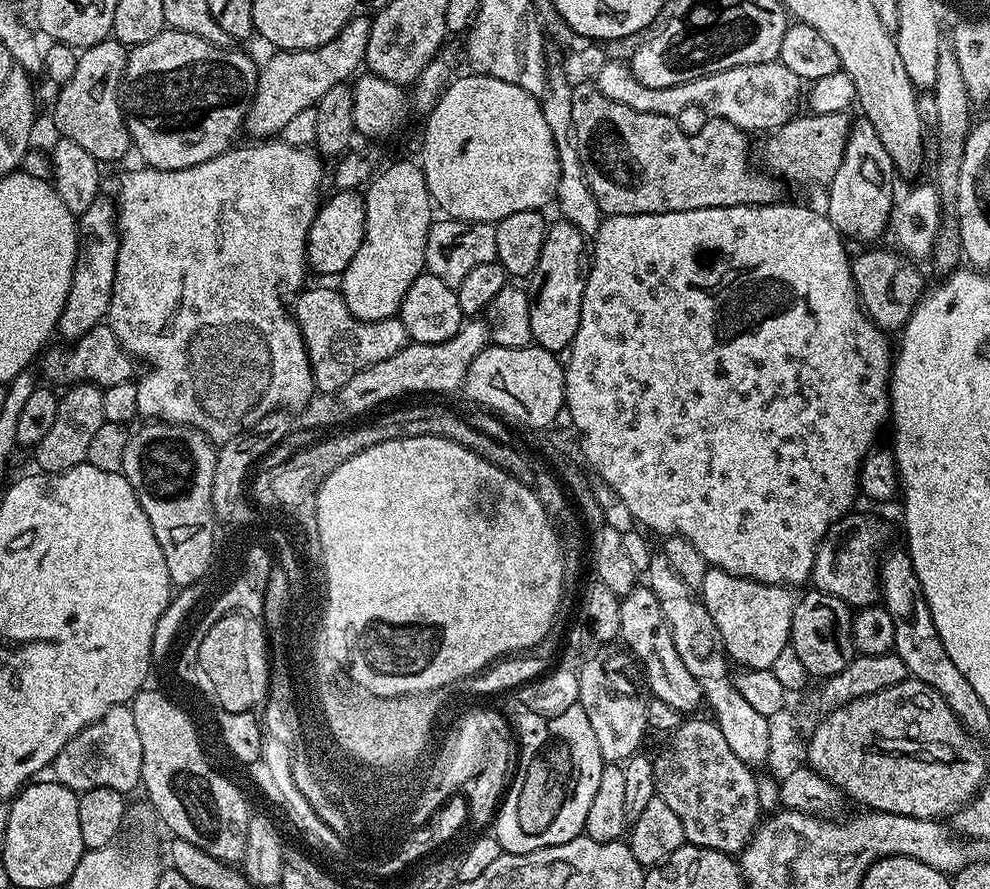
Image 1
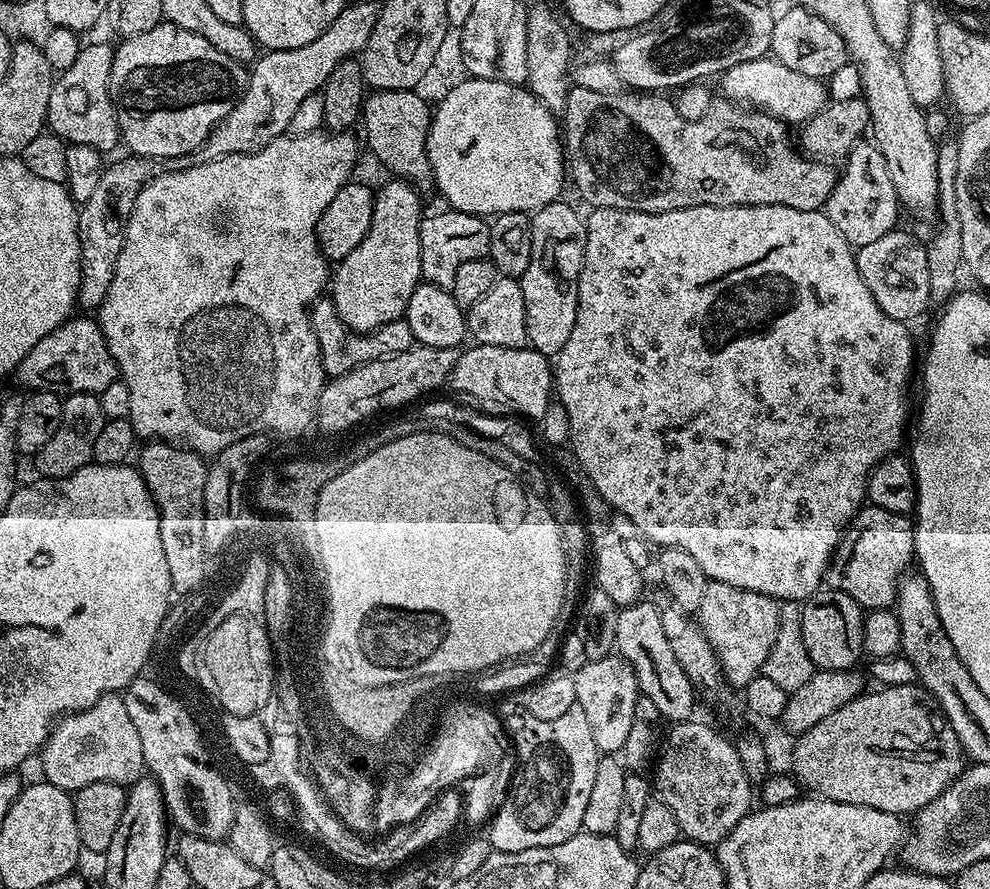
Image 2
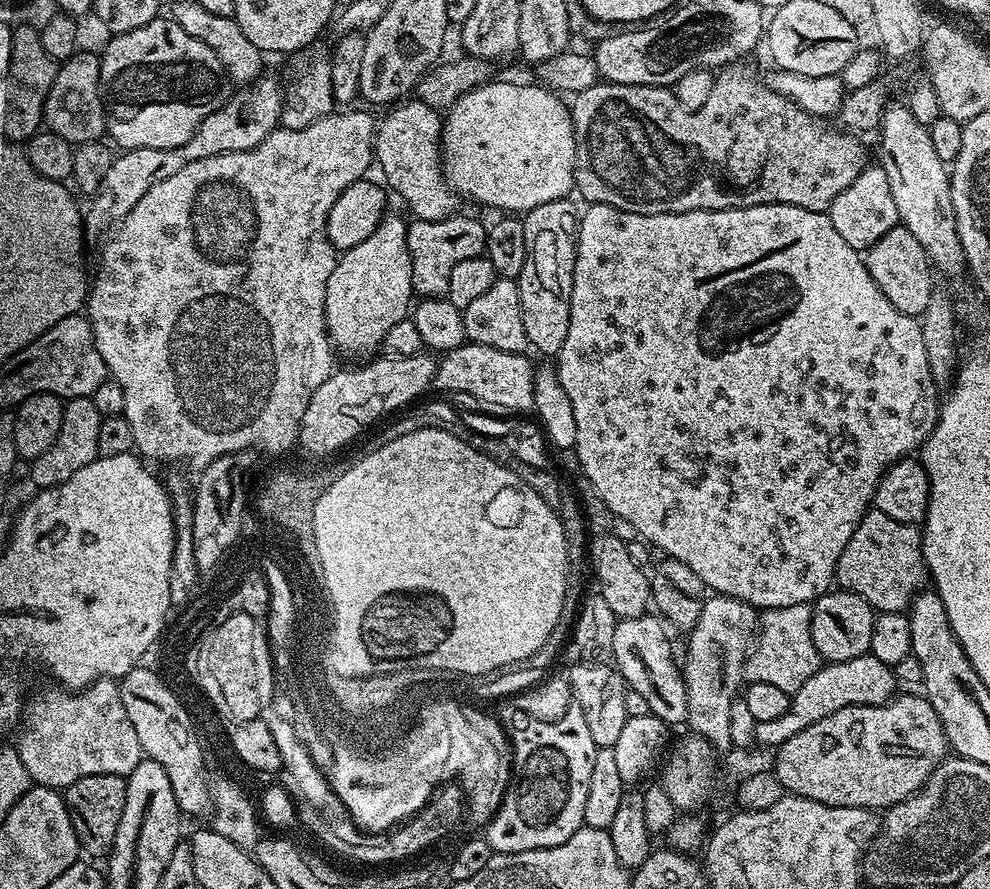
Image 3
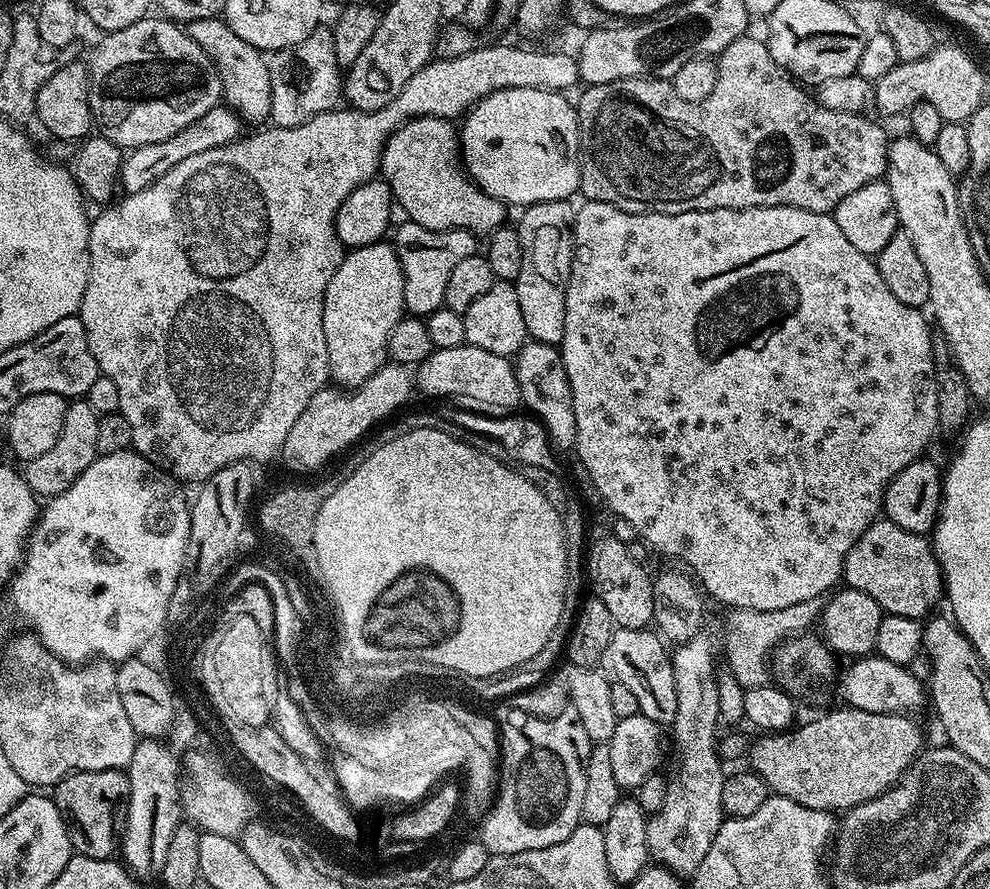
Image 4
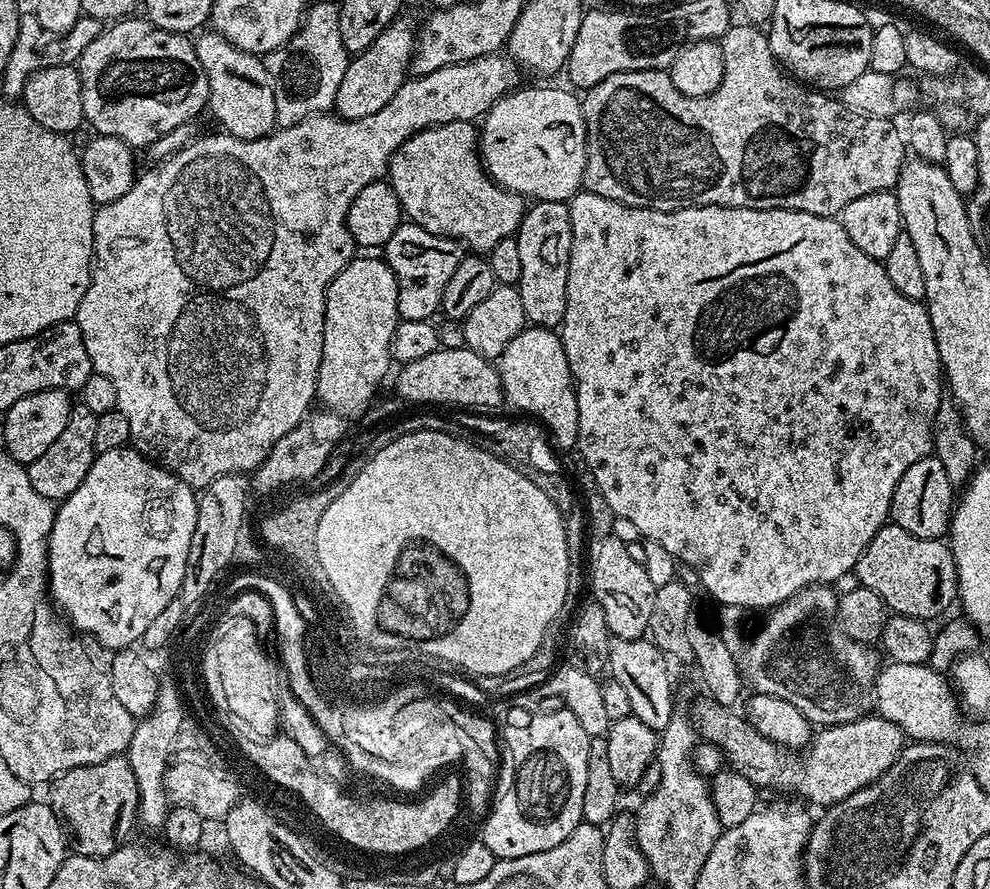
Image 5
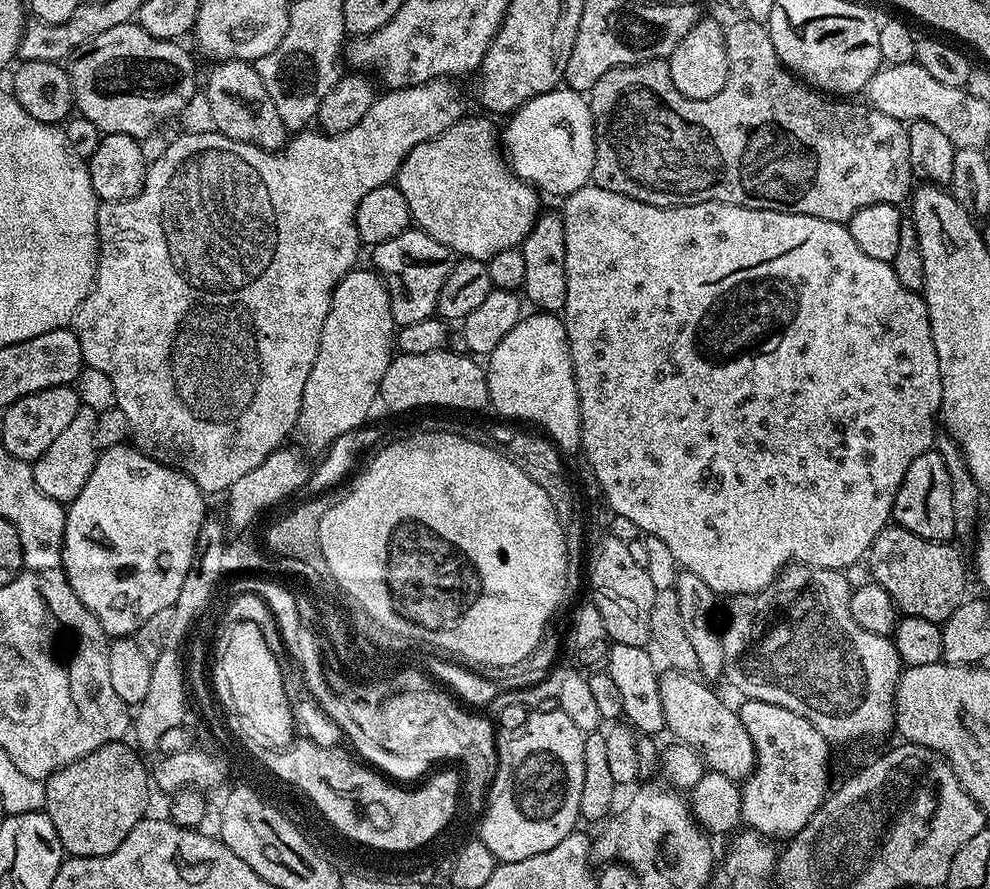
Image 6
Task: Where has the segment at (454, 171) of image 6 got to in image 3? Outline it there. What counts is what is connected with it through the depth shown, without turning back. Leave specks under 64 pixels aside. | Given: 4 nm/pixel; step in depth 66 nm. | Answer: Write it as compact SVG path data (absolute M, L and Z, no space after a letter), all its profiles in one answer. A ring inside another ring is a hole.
M419 98L405 99L385 112L388 113L384 117L379 117L374 137L374 160L378 168L380 164L383 183L408 203L415 219L444 220L453 215L458 197L444 178L440 154L441 113Z

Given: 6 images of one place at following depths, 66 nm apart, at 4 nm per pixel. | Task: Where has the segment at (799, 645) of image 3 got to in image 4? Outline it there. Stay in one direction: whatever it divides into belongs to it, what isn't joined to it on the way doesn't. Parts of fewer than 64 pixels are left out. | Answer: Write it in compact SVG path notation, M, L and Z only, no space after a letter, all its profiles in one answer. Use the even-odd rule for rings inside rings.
M821 596L798 602L795 606L783 610L752 611L738 608L729 611L724 626L724 648L728 660L728 670L744 688L751 692L755 688L765 687L770 680L770 657L775 647L796 635L803 635L819 619L825 599Z

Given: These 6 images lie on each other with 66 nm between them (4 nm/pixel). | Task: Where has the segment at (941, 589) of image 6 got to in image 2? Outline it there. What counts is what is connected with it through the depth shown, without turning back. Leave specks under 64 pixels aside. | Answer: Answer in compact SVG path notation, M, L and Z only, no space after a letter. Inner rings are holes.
M868 504L861 507L828 564L826 584L831 591L850 594L865 610L892 608L896 602L896 587L913 567L916 554L916 530L908 516L882 510Z

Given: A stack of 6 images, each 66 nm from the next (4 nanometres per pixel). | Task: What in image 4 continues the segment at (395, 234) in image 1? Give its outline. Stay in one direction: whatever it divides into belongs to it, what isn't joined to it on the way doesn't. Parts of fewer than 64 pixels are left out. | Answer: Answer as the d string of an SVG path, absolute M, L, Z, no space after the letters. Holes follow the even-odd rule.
M391 243L351 249L326 286L322 330L326 334L331 379L345 390L364 384L389 359L388 333L406 315L404 275Z

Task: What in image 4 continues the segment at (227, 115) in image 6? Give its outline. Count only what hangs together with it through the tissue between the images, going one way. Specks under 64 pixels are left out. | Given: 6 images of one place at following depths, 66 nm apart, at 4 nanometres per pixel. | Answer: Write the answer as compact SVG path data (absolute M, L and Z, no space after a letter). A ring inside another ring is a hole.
M223 18L195 20L187 24L186 31L190 38L194 38L194 42L198 42L198 46L202 46L202 50L206 50L206 54L214 62L218 78L224 87L223 103L231 108L241 121L248 123L249 120L250 123L256 124L252 126L263 125L272 114L272 87L269 61L265 53L250 46L250 42L238 38L238 34L230 30Z

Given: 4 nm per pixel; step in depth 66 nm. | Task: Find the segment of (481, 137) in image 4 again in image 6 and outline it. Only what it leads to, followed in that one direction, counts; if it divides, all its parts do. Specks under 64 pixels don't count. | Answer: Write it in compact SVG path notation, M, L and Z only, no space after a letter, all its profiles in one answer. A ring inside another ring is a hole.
M567 86L538 94L507 117L502 148L514 175L541 193L566 198L592 179L596 131L588 101Z

